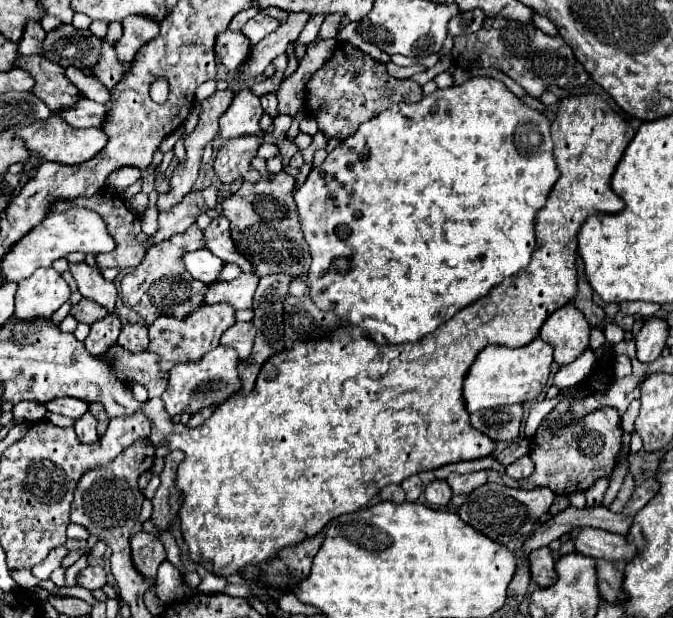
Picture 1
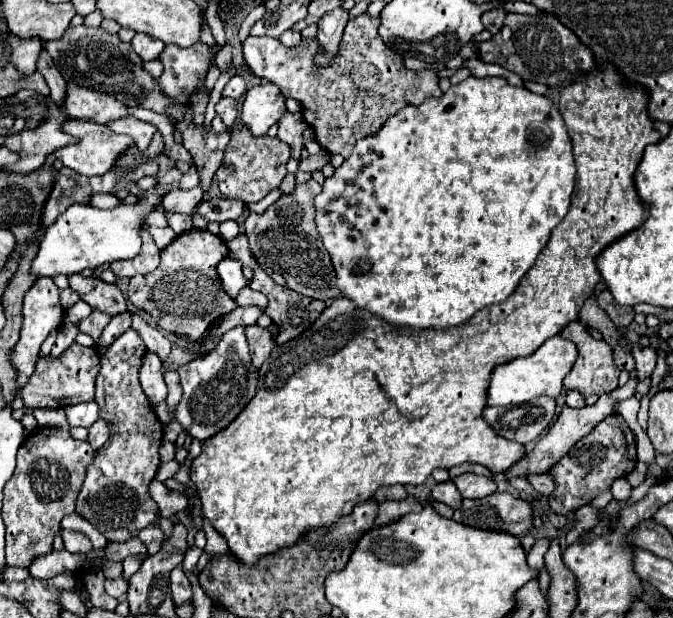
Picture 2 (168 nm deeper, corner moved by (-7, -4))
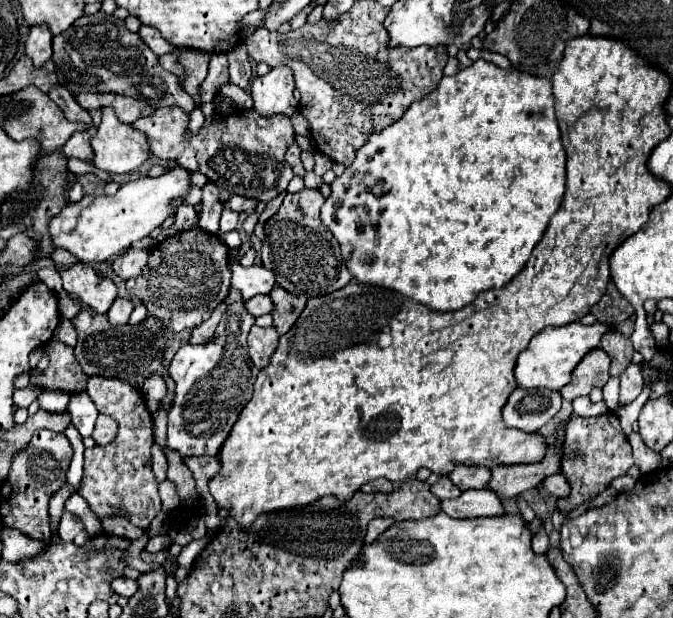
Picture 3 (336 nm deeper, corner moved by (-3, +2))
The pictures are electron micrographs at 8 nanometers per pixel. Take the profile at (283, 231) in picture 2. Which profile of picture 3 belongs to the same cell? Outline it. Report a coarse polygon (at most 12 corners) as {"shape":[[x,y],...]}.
{"shape":[[287,193],[265,223],[263,267],[293,295],[353,279],[319,217],[325,199]]}

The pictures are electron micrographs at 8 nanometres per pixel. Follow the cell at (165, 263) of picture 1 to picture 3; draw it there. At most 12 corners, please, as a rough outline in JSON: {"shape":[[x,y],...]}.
{"shape":[[191,229],[149,253],[127,293],[169,331],[231,287],[229,249]]}

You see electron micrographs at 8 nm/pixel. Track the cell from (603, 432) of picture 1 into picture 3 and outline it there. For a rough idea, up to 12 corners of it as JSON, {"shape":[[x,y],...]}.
{"shape":[[615,413],[565,427],[567,515],[633,467]]}

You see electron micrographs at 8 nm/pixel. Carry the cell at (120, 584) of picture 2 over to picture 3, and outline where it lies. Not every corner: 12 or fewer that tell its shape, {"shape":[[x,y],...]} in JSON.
{"shape":[[115,579],[113,585],[117,595],[131,597],[139,589],[135,579]]}

